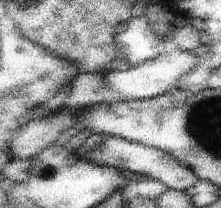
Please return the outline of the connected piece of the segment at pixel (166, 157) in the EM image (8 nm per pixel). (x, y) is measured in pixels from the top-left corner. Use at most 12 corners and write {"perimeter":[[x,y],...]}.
{"perimeter":[[94,132],[75,152],[184,191],[199,180],[172,154]]}

